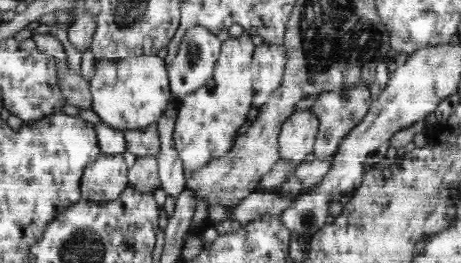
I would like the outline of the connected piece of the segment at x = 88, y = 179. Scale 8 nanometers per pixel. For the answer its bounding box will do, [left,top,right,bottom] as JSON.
[80,153,129,202]

